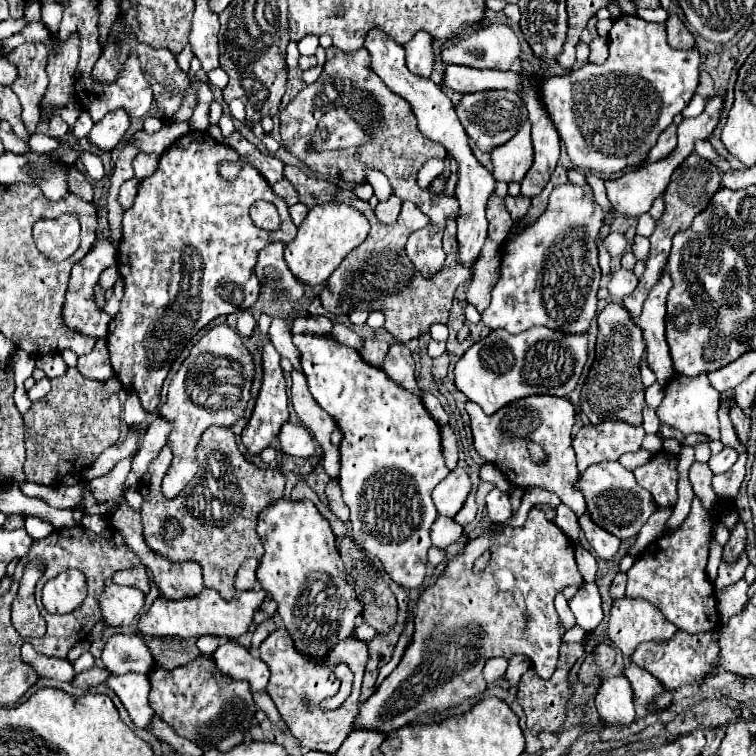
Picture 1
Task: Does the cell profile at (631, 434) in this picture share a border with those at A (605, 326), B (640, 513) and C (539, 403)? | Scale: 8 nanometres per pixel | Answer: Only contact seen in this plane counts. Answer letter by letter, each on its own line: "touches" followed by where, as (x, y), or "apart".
A: touches (616, 420)
B: touches (598, 463)
C: touches (574, 455)

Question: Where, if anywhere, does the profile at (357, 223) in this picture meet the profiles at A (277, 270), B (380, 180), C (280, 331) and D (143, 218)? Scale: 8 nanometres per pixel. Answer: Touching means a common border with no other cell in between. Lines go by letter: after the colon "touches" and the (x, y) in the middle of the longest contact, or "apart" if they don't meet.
A: touches (289, 268)
B: apart
C: apart
D: touches (294, 237)

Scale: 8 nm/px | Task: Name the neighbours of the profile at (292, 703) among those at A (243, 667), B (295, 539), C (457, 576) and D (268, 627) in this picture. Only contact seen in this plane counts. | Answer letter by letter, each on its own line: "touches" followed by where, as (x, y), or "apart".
A: touches (268, 669)
B: touches (308, 654)
C: touches (357, 714)
D: touches (265, 639)

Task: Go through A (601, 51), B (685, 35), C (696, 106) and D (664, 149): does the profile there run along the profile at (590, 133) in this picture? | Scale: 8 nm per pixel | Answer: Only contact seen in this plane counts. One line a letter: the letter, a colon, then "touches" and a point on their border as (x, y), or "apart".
A: touches (607, 56)
B: touches (669, 44)
C: touches (688, 103)
D: touches (657, 140)

